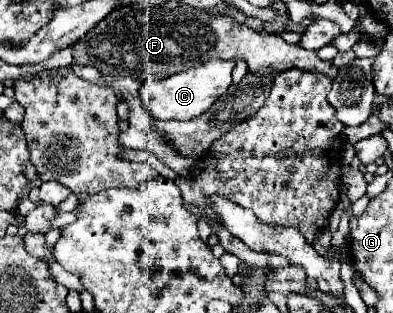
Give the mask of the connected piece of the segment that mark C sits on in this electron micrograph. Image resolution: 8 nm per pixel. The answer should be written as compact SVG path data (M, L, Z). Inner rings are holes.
M213 59L203 63L197 69L175 73L173 77L167 77L161 81L145 81L143 89L139 90L139 97L143 99L145 107L153 113L157 121L169 121L169 119L189 121L205 113L217 101L217 97L227 91L227 87L231 85L233 67L235 67L235 61Z

